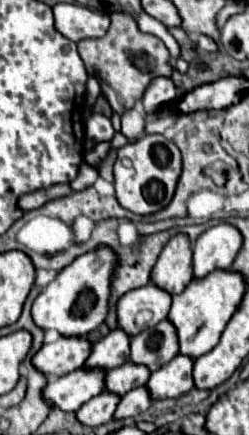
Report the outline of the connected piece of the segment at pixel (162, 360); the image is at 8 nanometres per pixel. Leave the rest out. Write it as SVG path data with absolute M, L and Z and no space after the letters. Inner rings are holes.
M168 320L130 338L130 362L146 366L150 372L168 364L178 354L176 330Z

